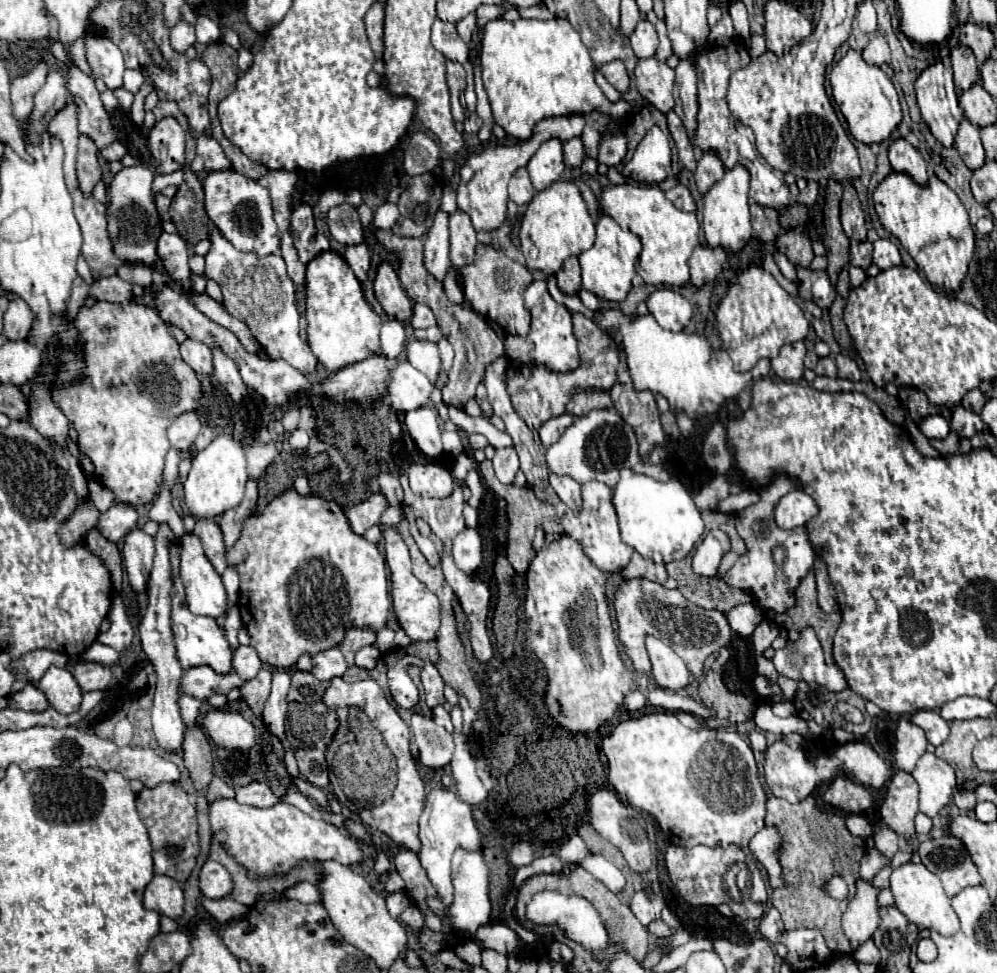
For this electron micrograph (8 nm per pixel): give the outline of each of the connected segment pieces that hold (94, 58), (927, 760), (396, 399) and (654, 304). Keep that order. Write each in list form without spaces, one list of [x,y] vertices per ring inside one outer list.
[[[85,36],[85,58],[93,68],[93,76],[101,78],[107,88],[123,86],[123,54],[121,50],[103,36]]]
[[[925,752],[921,760],[917,762],[913,776],[919,784],[923,784],[919,790],[919,808],[925,816],[933,818],[939,814],[939,810],[949,802],[949,798],[955,794],[955,772],[953,768],[937,758],[931,752]]]
[[[403,360],[391,374],[389,402],[399,412],[411,412],[429,404],[431,390],[431,380],[423,372],[417,372],[409,360]]]
[[[667,288],[653,292],[647,300],[647,308],[655,316],[657,324],[671,332],[681,332],[693,316],[691,304],[679,292]]]

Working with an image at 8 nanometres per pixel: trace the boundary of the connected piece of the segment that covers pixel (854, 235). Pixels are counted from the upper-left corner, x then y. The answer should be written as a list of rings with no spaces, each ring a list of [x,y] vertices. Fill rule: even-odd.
[[[851,182],[845,184],[843,198],[841,198],[841,224],[849,240],[853,242],[865,242],[867,240],[867,228],[865,228],[865,214],[861,208],[861,202],[857,198],[857,192]]]

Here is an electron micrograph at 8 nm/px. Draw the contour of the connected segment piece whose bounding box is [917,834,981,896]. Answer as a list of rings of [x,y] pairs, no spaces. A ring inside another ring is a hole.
[[[957,836],[927,838],[919,844],[917,852],[921,862],[943,882],[949,896],[959,894],[967,886],[981,884],[977,866]]]

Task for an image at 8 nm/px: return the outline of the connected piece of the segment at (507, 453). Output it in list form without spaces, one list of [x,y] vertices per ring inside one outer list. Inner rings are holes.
[[[501,448],[501,450],[497,450],[495,458],[493,458],[493,468],[495,468],[495,474],[497,474],[499,482],[513,484],[515,474],[519,472],[517,452],[513,448]]]

